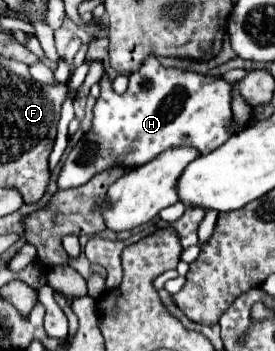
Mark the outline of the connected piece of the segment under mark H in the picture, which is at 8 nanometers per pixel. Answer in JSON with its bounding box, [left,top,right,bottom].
[58,56,234,188]

